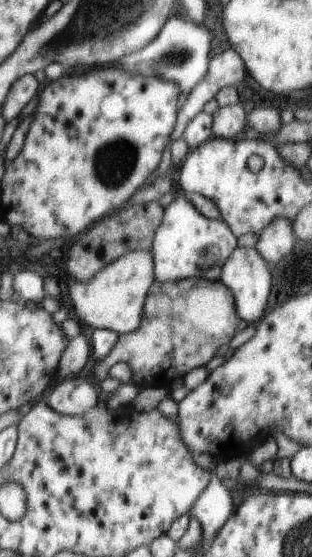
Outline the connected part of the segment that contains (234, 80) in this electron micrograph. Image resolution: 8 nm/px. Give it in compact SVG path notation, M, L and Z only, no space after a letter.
M232 47L223 51L209 61L207 74L202 82L190 92L180 112L176 116L176 123L169 136L167 146L163 150L160 161L172 159L171 146L179 137L189 121L207 104L223 87L237 88L248 74L245 63L237 51Z

